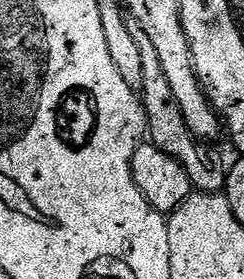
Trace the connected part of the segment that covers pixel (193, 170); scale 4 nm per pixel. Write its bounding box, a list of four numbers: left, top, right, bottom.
[130,25,226,194]

